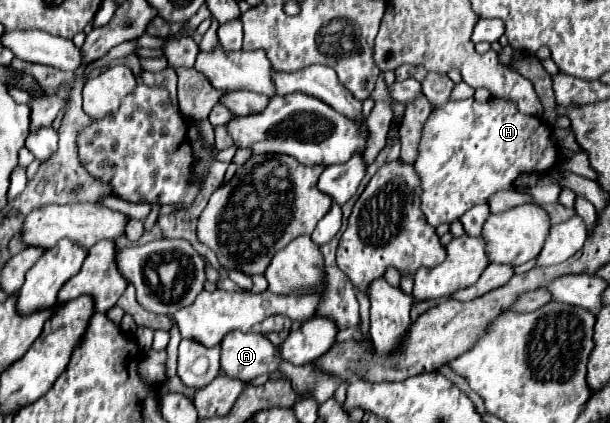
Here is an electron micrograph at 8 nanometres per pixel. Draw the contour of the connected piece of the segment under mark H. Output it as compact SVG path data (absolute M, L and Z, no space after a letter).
M490 97L488 101L464 99L452 101L436 107L422 125L422 139L418 145L418 157L414 161L416 175L420 177L420 209L424 219L438 227L442 223L458 221L470 207L488 203L490 197L498 191L518 189L518 179L522 175L546 175L558 167L560 155L552 137L552 129L538 117L524 115L516 109L516 103L510 99Z

